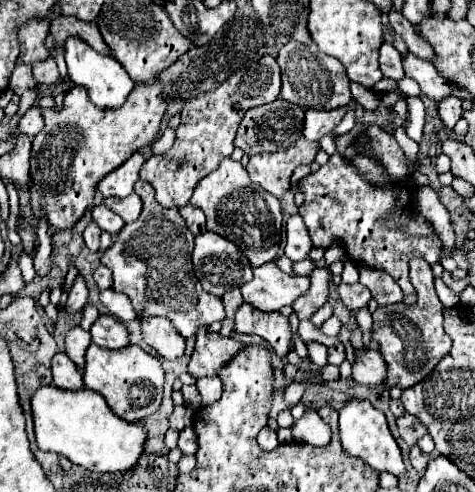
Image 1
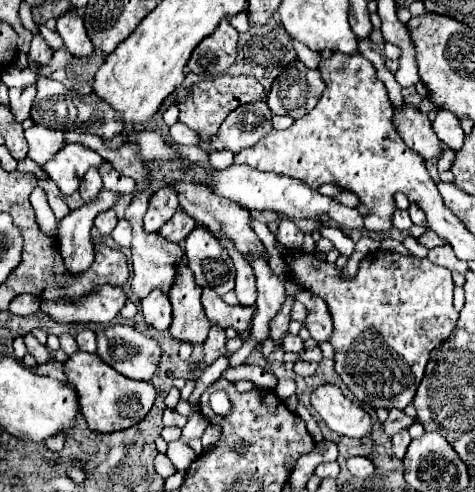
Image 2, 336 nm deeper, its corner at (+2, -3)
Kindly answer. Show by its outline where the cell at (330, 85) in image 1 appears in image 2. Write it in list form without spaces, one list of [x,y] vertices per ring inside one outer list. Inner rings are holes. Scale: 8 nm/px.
[[[300,60],[288,66],[272,84],[268,94],[268,108],[274,114],[302,118],[320,100],[326,84],[318,70],[306,68]]]

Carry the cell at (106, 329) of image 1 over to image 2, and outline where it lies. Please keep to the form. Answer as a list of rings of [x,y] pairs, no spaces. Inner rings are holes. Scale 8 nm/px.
[[[116,324],[116,326],[108,326],[108,328],[98,332],[98,356],[108,366],[112,366],[116,372],[120,372],[122,376],[132,378],[132,380],[150,382],[154,372],[156,372],[156,368],[158,368],[162,350],[160,350],[160,344],[154,338],[144,336],[142,332],[138,332],[132,326]]]

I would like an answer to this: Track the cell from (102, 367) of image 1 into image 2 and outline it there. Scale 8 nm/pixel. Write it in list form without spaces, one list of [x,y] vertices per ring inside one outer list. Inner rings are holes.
[[[80,350],[74,352],[64,364],[64,374],[68,376],[68,384],[74,386],[78,394],[80,414],[84,416],[92,432],[110,434],[110,432],[130,428],[132,424],[138,424],[150,412],[156,398],[156,390],[150,382],[136,382],[124,378],[114,368],[104,364],[96,354],[88,354]]]

